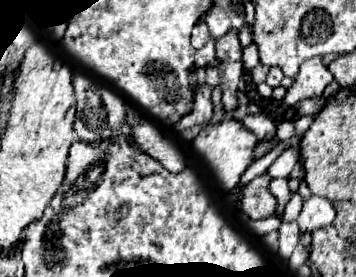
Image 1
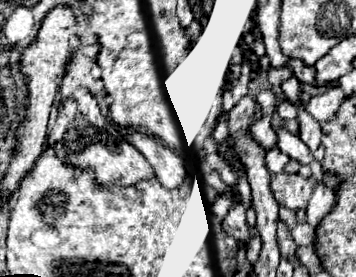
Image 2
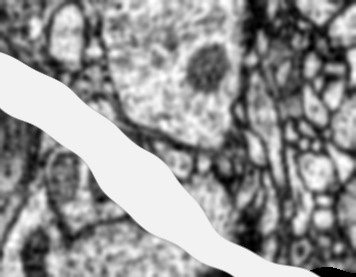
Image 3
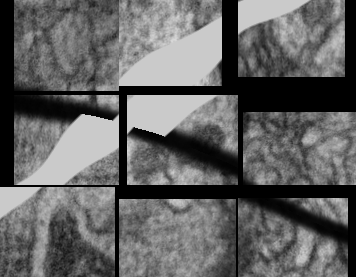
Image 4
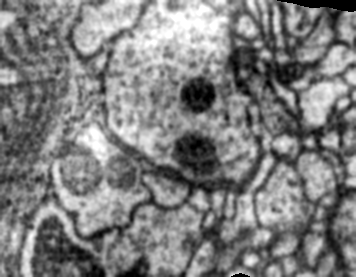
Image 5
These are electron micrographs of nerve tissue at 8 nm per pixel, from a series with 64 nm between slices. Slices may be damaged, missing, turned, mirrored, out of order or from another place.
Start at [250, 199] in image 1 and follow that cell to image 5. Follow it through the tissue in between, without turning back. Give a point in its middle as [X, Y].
[319, 180]

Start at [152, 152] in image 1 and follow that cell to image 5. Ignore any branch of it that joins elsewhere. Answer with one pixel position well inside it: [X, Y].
[167, 192]

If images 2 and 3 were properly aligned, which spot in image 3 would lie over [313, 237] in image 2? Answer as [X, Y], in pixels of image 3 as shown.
[333, 216]

